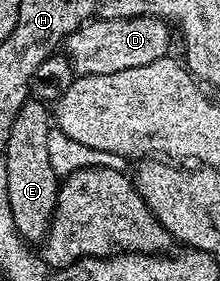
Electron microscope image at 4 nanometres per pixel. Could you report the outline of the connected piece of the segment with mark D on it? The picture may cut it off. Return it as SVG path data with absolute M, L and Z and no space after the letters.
M130 16L116 20L92 18L67 36L65 55L75 76L117 74L117 70L149 66L149 62L157 62L157 58L168 55L171 36L167 28L168 21L157 16Z

